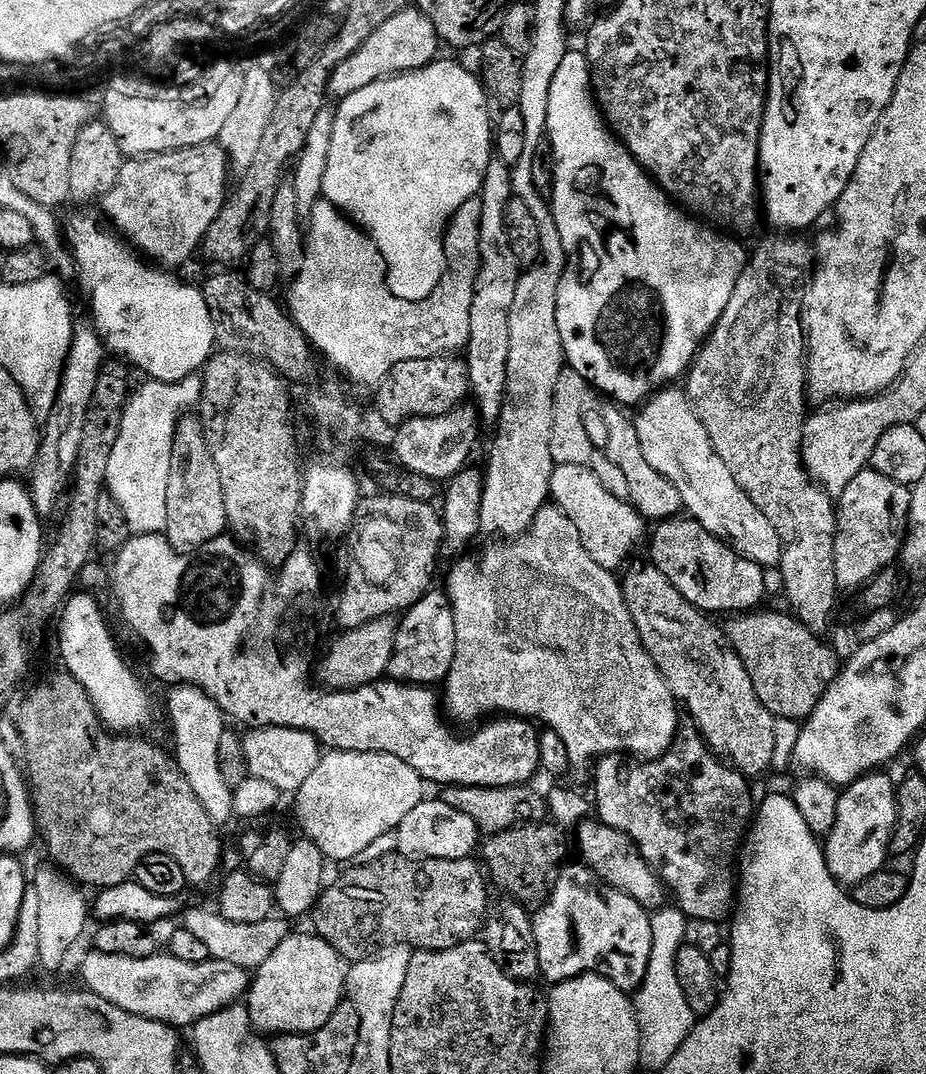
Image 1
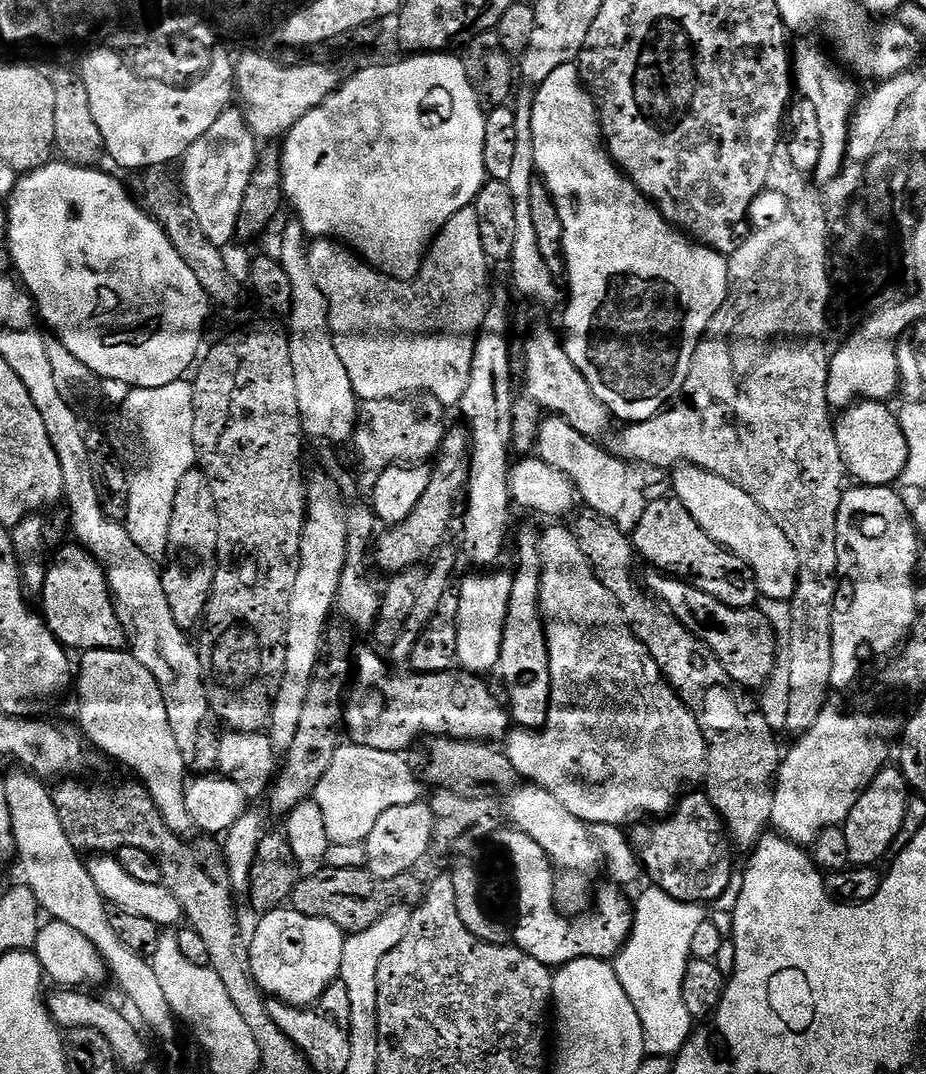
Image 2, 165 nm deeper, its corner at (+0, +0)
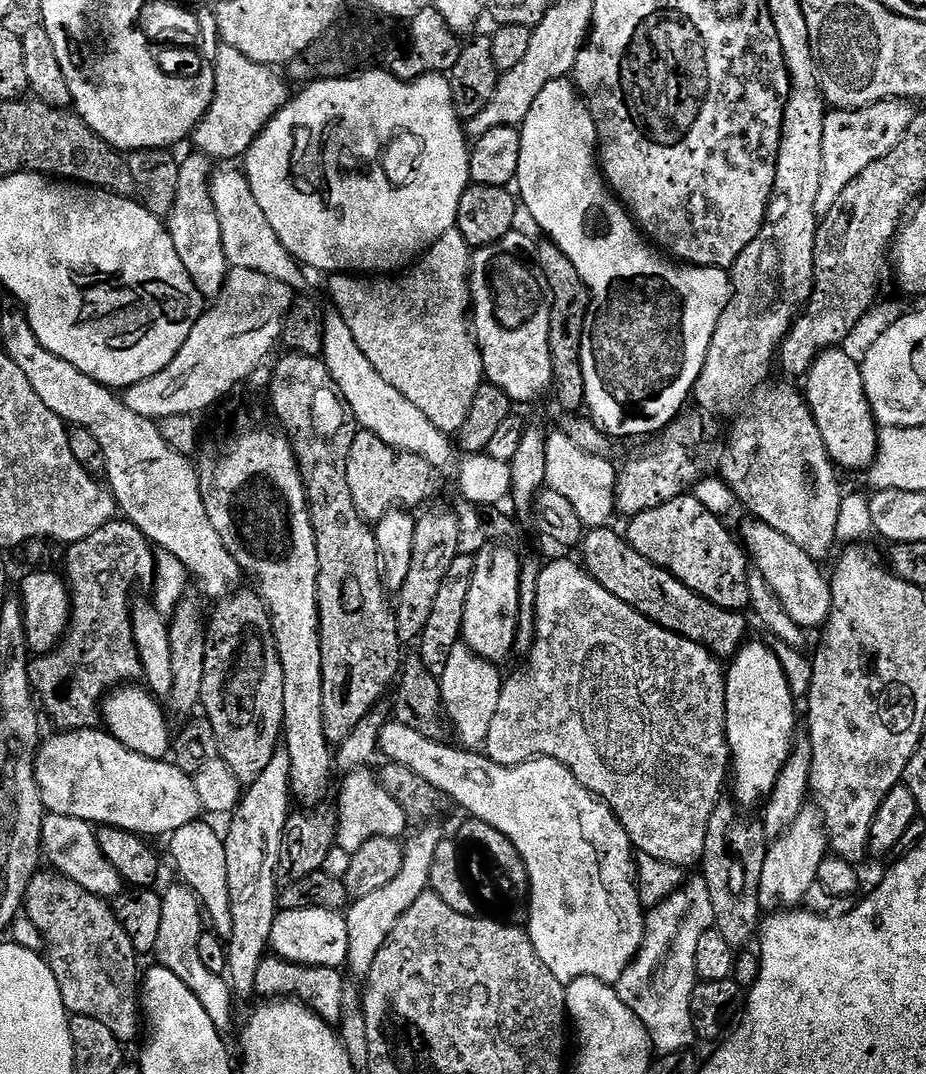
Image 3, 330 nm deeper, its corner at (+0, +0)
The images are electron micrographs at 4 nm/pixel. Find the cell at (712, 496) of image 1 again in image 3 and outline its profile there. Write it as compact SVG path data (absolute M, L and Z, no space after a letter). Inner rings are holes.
M748 518L748 521L738 531L739 539L754 565L755 571L762 574L762 578L774 590L774 594L786 608L786 614L798 622L798 626L805 630L819 629L828 623L828 615L832 609L832 585L820 573L821 565L805 554L786 534L778 534L761 520Z

